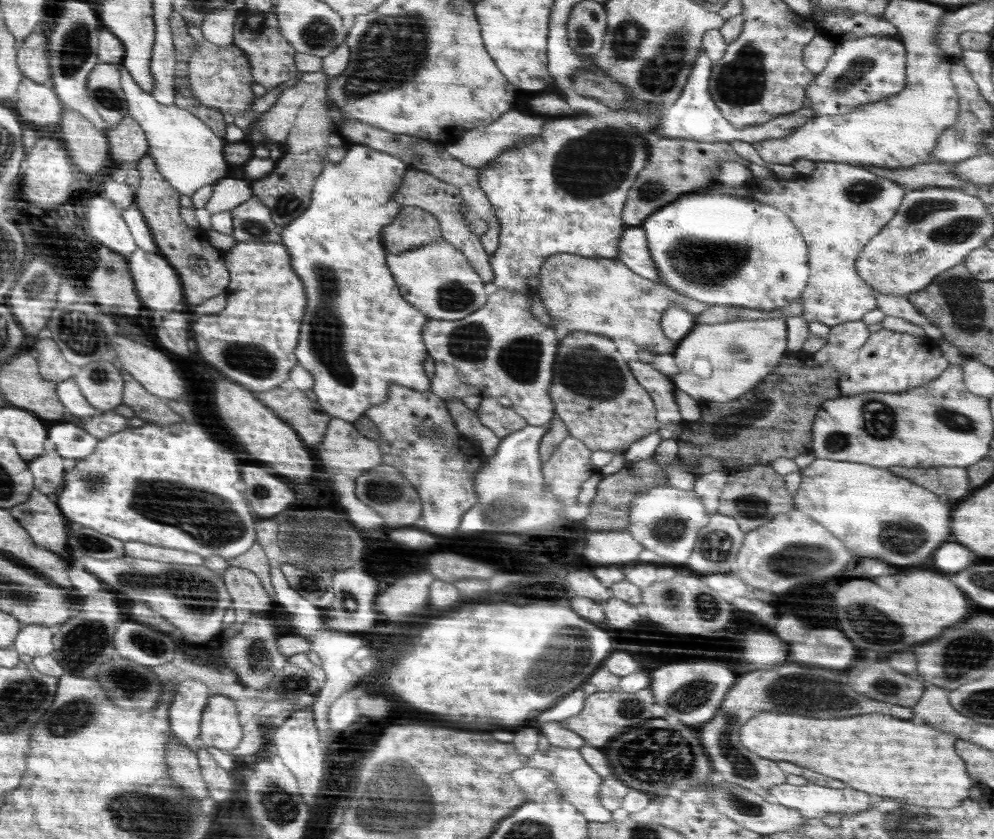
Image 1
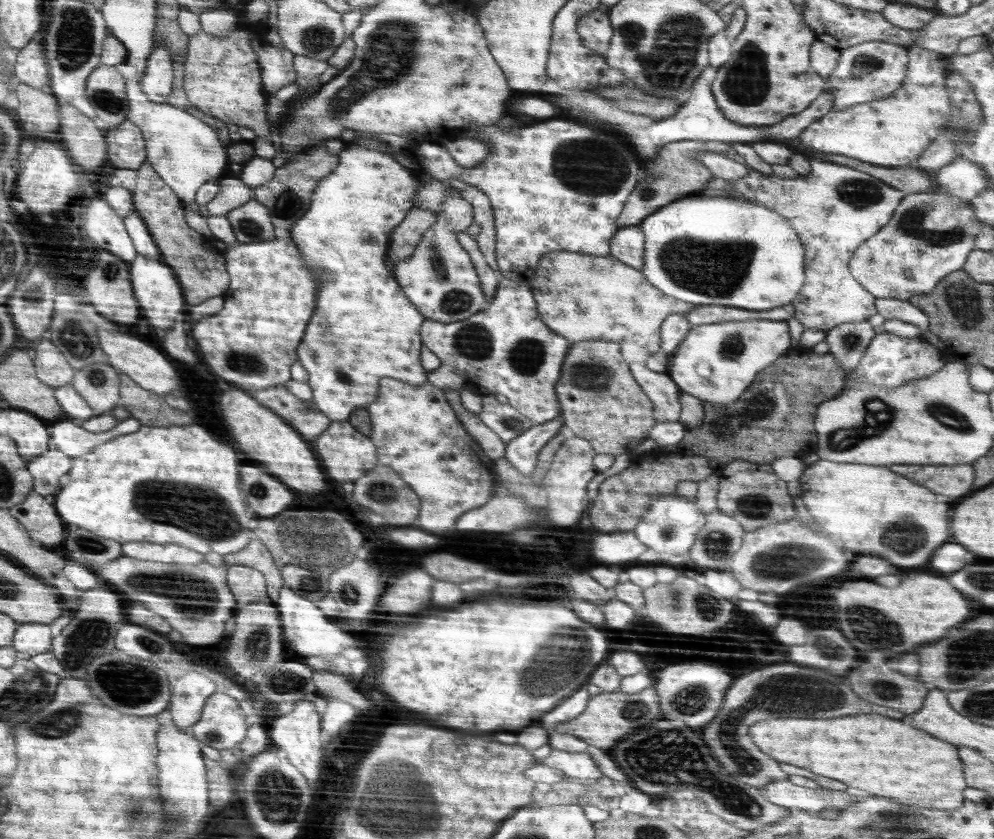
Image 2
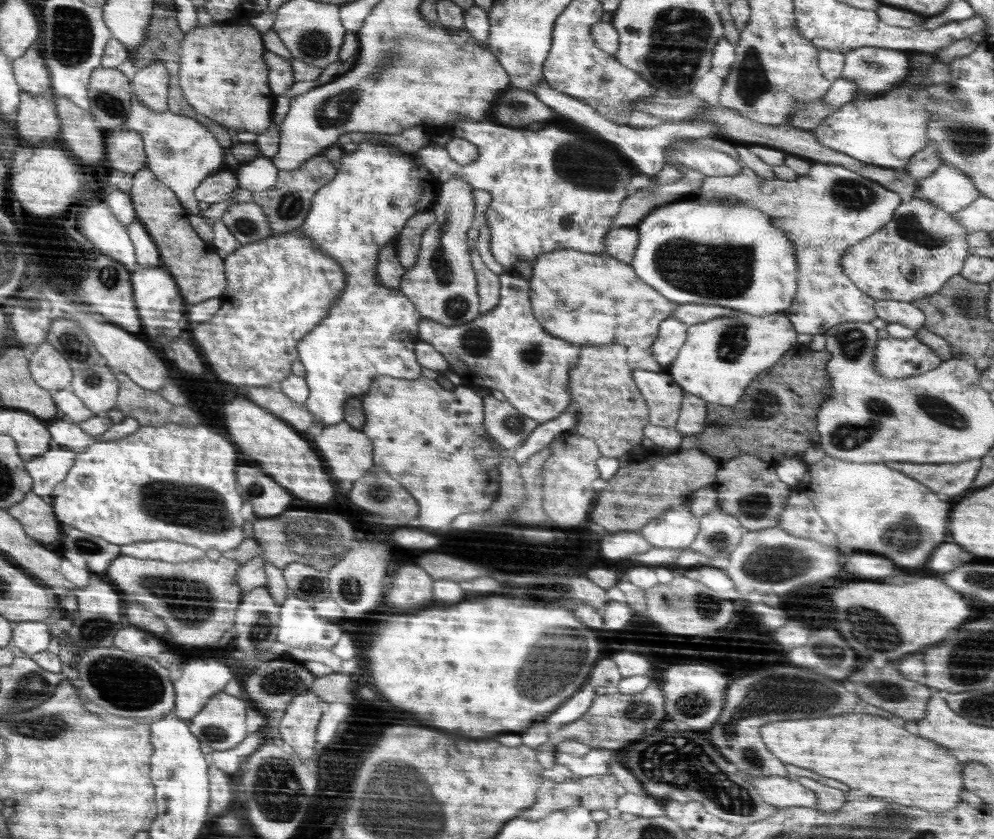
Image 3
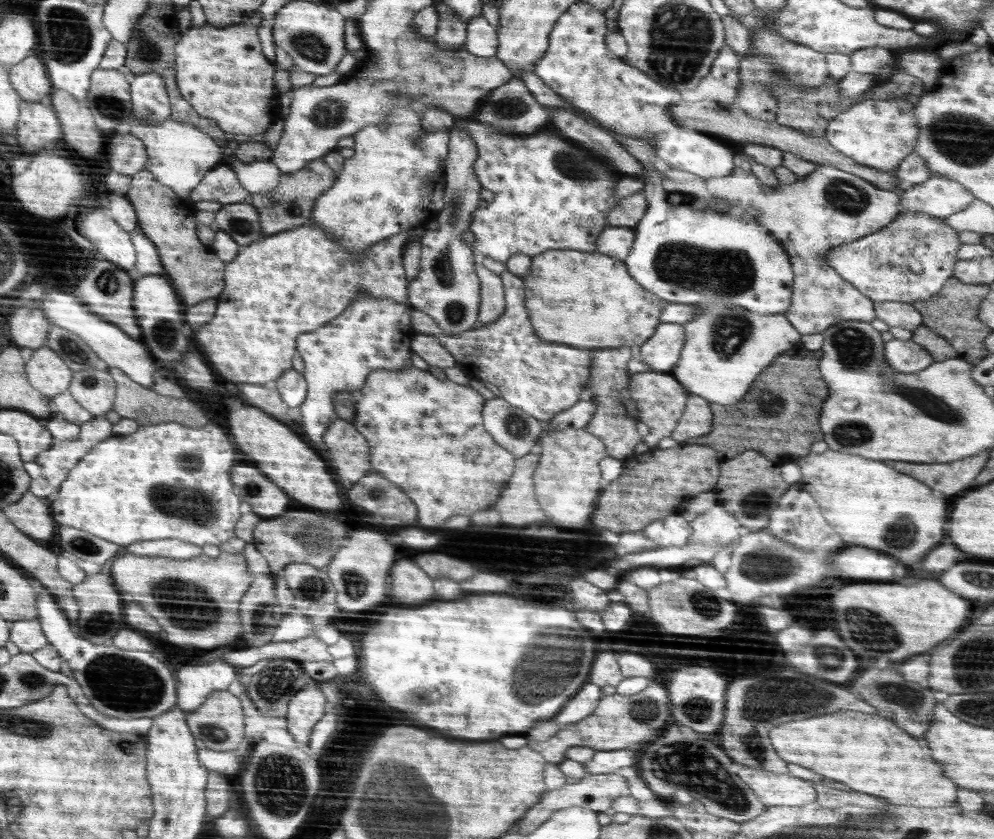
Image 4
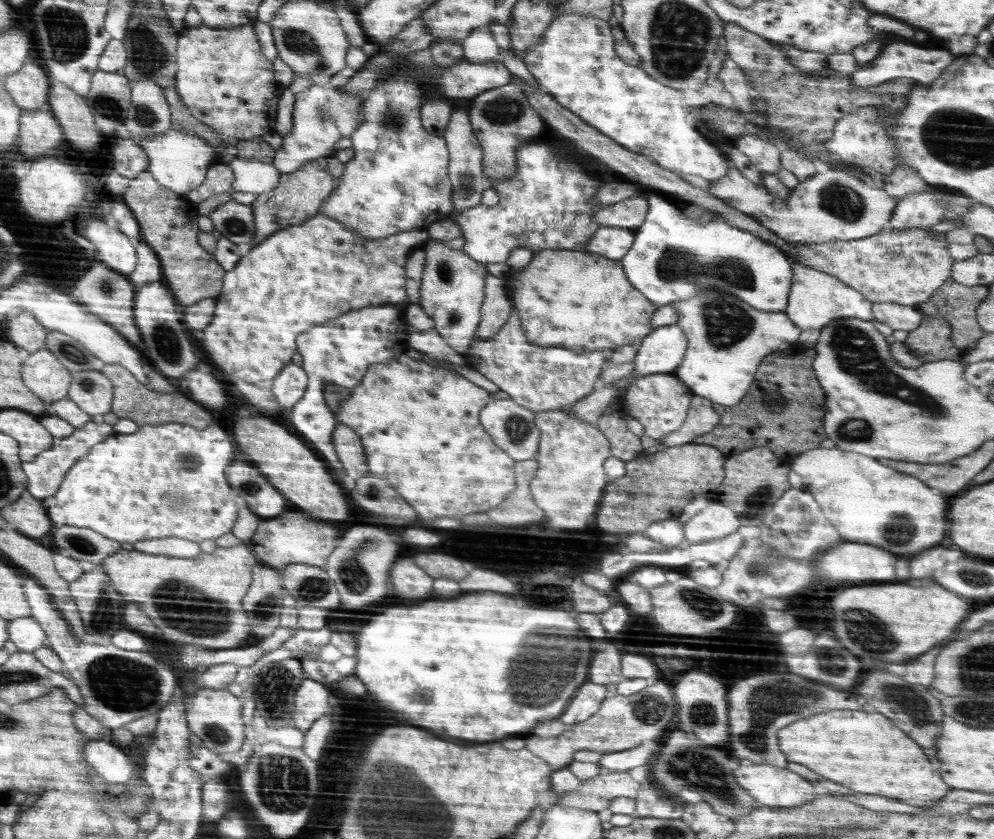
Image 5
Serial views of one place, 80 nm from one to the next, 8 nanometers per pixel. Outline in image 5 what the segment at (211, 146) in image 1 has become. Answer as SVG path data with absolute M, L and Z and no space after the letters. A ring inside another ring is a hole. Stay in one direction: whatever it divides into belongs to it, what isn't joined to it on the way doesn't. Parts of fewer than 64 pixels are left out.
M172 127L170 130L166 130L166 134L143 140L141 144L149 158L147 171L159 183L185 197L191 190L197 189L204 182L208 162L212 166L215 164L212 160L216 160L216 156L218 156L218 150L210 148L210 145L207 145L202 137L198 137L196 134L194 136L184 134Z

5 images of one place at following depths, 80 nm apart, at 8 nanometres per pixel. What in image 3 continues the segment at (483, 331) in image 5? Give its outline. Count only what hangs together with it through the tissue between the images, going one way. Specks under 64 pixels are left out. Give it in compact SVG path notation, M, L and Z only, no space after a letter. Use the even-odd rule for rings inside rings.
M470 248L471 263L477 278L477 293L479 294L479 311L484 314L492 310L500 300L499 275L489 270L479 252Z

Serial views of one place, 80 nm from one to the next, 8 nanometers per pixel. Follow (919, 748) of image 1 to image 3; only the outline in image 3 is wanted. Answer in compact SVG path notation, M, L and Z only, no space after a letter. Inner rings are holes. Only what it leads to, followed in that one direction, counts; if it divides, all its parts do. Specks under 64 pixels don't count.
M846 714L832 718L816 718L816 720L786 720L774 722L760 727L760 736L766 748L786 764L814 770L822 776L840 780L850 788L866 790L872 796L886 798L890 802L898 802L908 807L916 807L928 811L944 812L961 803L960 792L964 790L963 776L960 776L959 760L950 754L950 750L914 736L904 728L896 726L888 718L870 716L870 714Z

